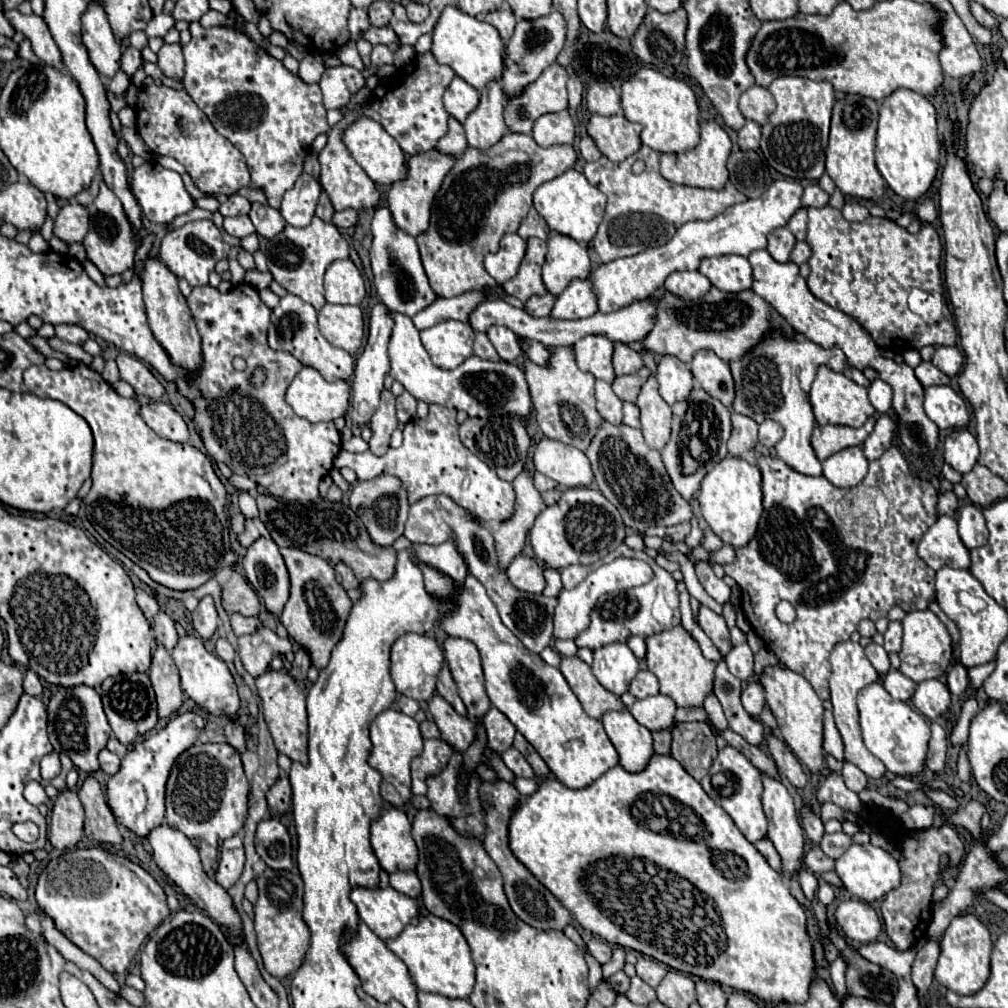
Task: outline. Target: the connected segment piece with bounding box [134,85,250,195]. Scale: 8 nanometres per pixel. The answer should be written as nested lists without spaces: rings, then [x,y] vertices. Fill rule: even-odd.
[[[166,85],[142,87],[134,111],[136,129],[144,143],[156,155],[168,155],[182,163],[200,191],[214,195],[232,195],[238,189],[250,185],[250,171],[244,155],[212,127],[208,117],[200,111],[200,107],[190,99],[184,89],[176,91]]]

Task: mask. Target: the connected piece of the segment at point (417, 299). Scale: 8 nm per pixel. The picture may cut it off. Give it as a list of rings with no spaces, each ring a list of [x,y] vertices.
[[[378,207],[374,211],[372,235],[374,239],[372,239],[370,259],[372,259],[372,271],[374,271],[374,285],[376,285],[380,301],[390,311],[414,317],[418,311],[422,311],[436,299],[436,293],[432,293],[432,287],[428,285],[428,277],[424,273],[422,261],[418,255],[416,239],[394,225],[388,207]]]

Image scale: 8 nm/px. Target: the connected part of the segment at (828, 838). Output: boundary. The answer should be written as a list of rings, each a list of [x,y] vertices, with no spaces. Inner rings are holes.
[[[840,831],[840,833],[824,833],[824,837],[820,841],[822,851],[832,859],[838,859],[840,855],[844,855],[850,845],[852,845],[852,837],[846,835],[844,831]]]

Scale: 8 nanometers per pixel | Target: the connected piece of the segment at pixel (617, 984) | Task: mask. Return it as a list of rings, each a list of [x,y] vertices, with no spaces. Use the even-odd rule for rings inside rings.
[[[618,971],[616,975],[612,975],[612,977],[608,979],[608,983],[610,983],[610,987],[612,987],[616,993],[626,993],[626,991],[630,989],[630,979],[626,977],[624,971]]]

